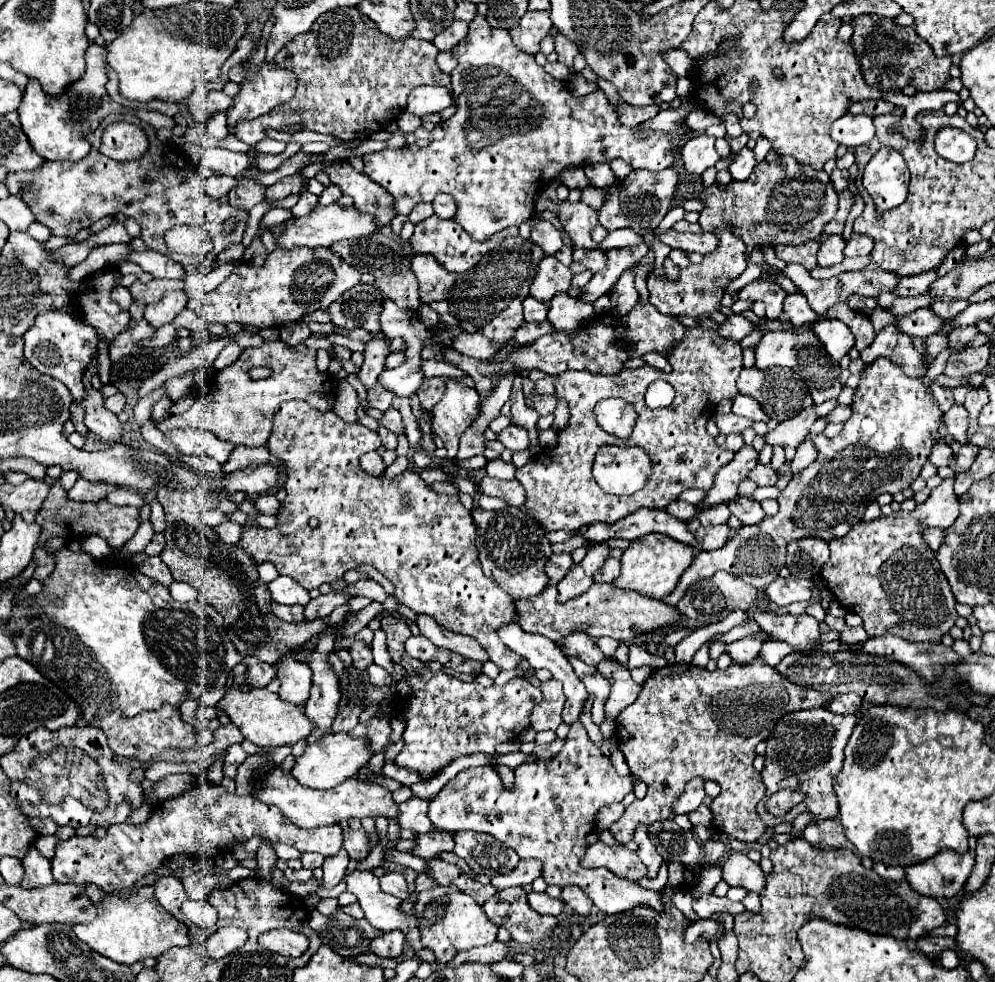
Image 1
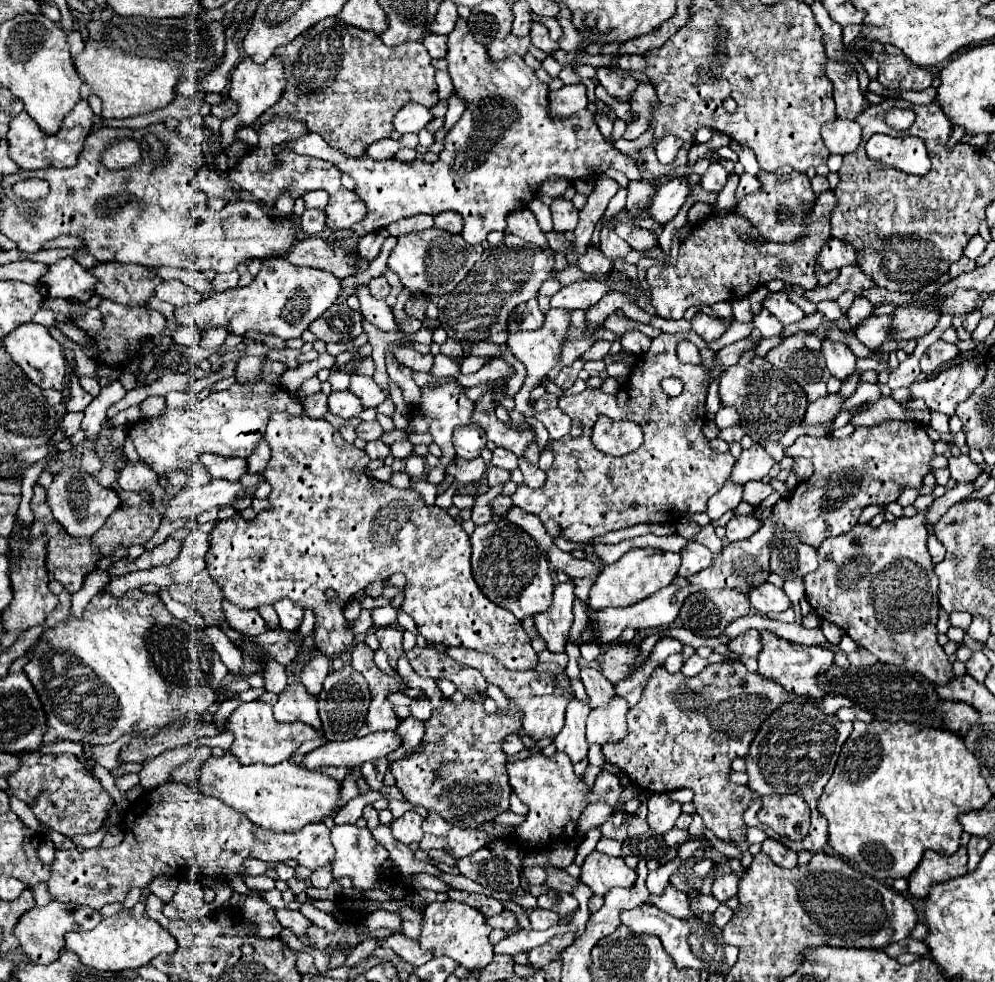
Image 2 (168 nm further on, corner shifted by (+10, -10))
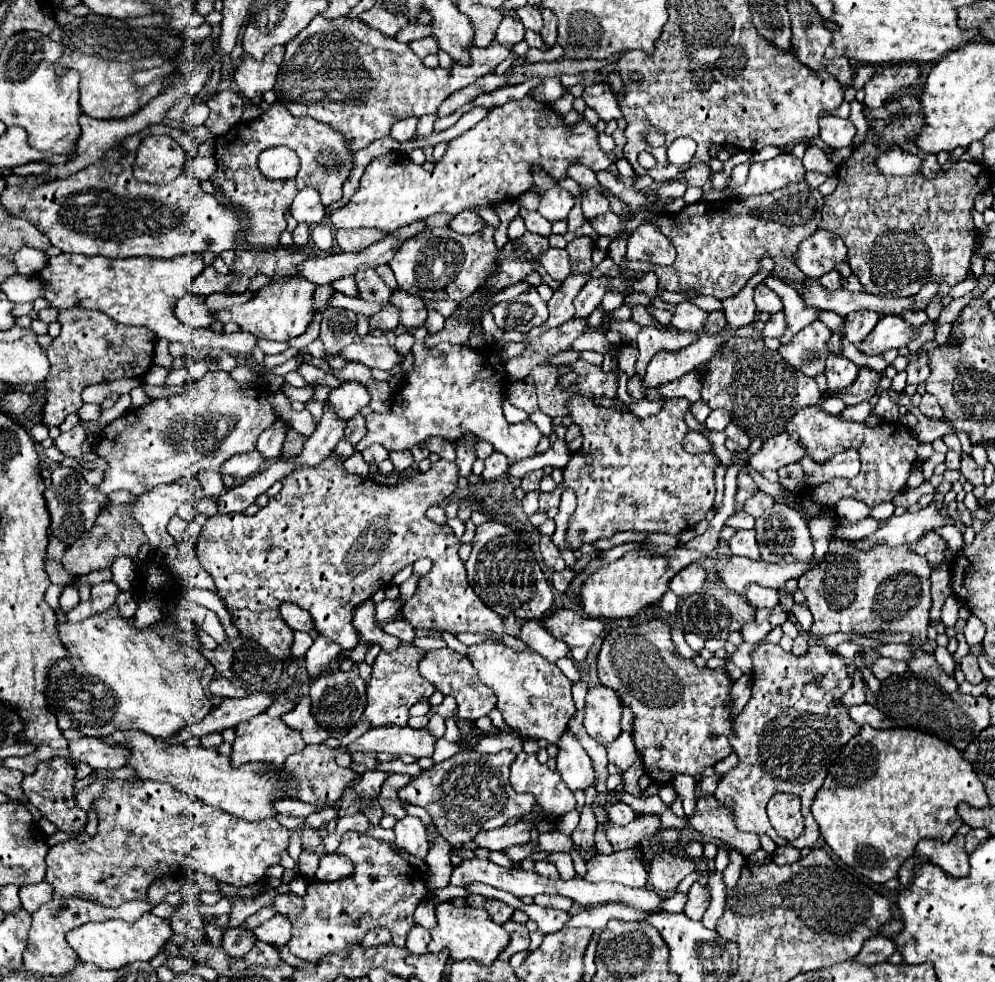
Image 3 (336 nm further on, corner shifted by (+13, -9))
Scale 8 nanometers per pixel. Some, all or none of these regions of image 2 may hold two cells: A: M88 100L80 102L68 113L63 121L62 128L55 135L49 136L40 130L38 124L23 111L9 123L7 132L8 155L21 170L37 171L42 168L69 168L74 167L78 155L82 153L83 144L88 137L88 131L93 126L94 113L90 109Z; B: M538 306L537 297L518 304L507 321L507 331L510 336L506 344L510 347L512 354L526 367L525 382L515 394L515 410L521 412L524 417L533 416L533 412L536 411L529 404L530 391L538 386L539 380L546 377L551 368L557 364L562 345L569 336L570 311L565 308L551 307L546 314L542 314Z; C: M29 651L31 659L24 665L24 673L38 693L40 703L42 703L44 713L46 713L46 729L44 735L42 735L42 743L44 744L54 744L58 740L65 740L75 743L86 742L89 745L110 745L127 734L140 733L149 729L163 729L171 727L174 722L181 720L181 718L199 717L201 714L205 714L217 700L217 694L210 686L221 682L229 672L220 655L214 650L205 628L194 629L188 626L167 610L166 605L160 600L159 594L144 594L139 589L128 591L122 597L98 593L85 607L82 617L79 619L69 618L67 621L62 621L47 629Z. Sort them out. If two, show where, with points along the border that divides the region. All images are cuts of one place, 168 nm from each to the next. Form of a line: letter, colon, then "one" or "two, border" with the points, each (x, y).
A: one
B: two, border (545, 314), (540, 327), (510, 333)
C: one

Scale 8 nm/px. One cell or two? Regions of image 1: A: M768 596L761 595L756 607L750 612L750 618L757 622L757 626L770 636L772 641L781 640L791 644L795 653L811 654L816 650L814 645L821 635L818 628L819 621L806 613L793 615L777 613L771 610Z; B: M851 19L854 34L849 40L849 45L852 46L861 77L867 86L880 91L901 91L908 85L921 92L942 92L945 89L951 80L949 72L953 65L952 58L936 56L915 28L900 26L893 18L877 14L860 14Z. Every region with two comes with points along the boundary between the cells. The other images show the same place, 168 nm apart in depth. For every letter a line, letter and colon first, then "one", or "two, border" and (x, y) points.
A: one
B: one

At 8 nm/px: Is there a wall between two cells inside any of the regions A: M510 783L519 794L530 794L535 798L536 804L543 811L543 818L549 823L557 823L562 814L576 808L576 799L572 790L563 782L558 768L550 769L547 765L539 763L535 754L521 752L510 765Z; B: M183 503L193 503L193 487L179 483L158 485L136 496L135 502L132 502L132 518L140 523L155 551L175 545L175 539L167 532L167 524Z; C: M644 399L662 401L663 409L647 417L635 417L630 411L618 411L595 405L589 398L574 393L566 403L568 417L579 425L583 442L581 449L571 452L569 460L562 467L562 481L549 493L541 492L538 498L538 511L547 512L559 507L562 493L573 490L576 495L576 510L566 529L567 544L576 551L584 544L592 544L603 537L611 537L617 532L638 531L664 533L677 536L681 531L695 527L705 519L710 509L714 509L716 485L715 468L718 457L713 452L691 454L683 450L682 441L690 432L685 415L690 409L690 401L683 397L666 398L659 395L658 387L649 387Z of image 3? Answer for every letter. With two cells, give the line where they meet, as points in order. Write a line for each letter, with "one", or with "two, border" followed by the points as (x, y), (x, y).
A: one
B: one
C: one

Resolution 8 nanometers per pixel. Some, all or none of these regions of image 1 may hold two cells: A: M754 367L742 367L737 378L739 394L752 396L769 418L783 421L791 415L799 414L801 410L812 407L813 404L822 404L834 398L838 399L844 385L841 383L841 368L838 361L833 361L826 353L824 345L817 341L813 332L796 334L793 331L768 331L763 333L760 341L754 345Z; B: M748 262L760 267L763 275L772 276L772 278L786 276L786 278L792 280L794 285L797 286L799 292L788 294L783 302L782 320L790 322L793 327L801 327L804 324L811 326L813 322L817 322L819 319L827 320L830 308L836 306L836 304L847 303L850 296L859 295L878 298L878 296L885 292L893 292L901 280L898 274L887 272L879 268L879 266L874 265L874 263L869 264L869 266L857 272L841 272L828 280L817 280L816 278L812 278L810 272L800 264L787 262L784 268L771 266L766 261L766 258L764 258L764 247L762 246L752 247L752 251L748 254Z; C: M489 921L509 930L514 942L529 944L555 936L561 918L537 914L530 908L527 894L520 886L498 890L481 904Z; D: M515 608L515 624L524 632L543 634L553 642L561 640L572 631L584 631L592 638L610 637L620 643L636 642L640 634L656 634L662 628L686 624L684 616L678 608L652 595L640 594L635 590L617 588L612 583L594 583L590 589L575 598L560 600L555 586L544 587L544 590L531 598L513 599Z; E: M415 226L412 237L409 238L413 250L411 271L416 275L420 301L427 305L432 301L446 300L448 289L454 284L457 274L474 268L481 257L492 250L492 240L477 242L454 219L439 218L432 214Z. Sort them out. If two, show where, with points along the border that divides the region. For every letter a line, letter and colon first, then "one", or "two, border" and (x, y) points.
A: two, border (754, 367), (757, 369), (772, 366), (786, 366), (790, 368), (805, 383), (813, 403)
B: two, border (798, 292), (806, 298), (808, 305), (819, 318)
C: one
D: one
E: two, border (413, 253), (431, 253), (448, 270), (456, 275)

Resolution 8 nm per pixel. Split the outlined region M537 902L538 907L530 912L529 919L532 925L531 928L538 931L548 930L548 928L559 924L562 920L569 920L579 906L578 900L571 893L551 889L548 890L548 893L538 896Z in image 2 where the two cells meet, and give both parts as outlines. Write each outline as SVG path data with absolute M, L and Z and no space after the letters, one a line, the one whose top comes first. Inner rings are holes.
M551 889L548 893L538 896L537 902L537 908L557 912L562 920L569 920L579 906L578 900L571 893Z
M534 908L530 912L529 919L532 925L531 928L538 931L548 930L548 928L562 921L561 916L557 912L540 908Z

